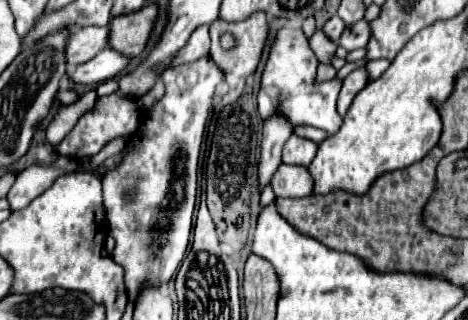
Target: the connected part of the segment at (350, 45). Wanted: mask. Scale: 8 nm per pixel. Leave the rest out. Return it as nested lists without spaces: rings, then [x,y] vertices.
[[[360,20],[352,26],[348,26],[340,38],[340,46],[344,46],[346,50],[356,50],[356,48],[364,48],[370,40],[370,22],[366,20]]]

